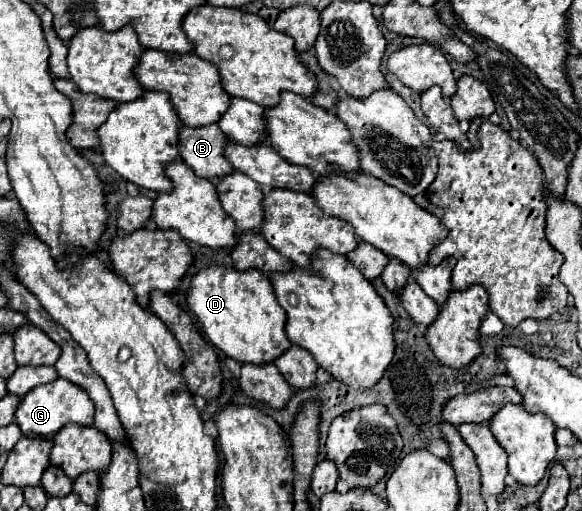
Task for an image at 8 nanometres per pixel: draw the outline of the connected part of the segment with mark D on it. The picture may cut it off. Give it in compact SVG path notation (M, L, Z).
M210 264L204 270L198 270L190 278L186 304L202 324L210 344L238 362L272 362L290 346L290 340L284 332L286 312L274 298L270 278L256 268L236 270Z

